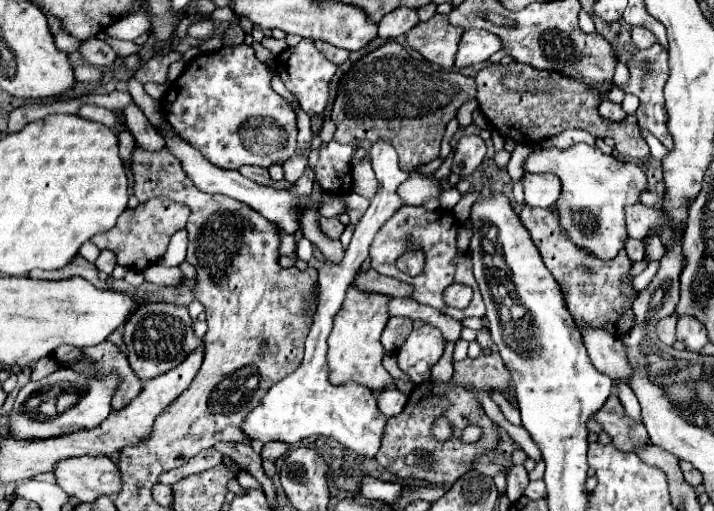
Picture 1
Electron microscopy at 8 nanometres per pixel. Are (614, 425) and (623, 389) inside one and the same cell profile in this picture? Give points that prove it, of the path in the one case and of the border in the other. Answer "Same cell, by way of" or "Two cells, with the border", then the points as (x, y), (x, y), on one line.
Two cells, with the border (614, 392), (617, 393), (618, 398), (622, 403), (622, 406), (624, 406), (624, 410), (627, 412), (627, 415), (631, 416), (634, 420), (641, 422)

